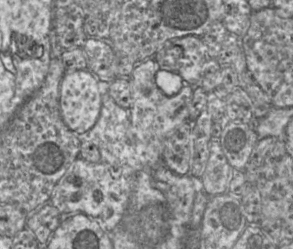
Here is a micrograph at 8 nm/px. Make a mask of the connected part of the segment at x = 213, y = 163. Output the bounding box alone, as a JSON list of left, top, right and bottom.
[201,139,233,197]

